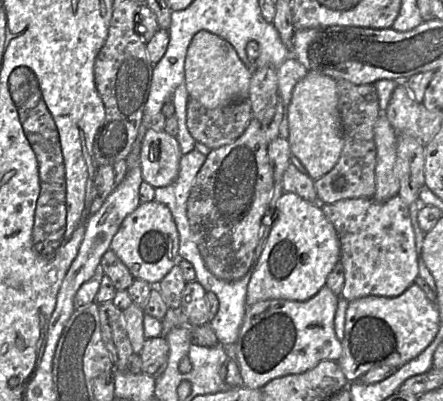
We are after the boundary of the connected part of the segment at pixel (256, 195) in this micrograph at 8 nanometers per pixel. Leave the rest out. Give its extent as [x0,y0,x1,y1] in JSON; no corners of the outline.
[187,118,274,280]

